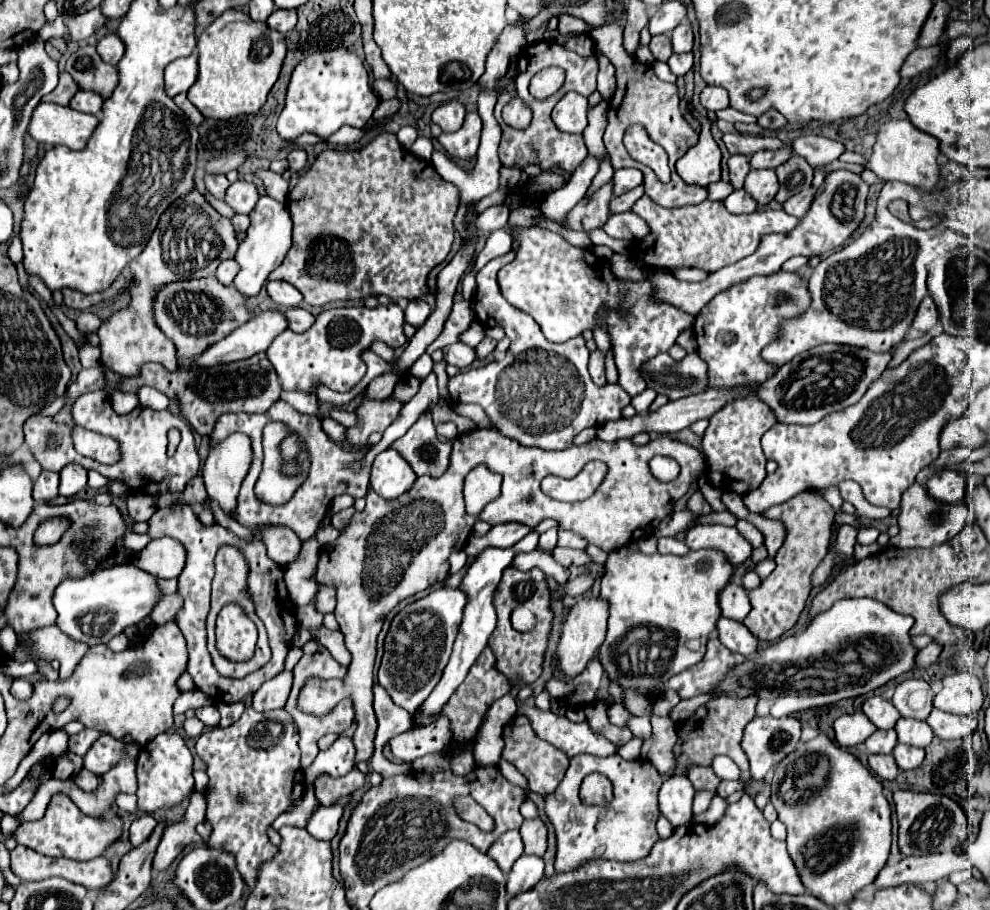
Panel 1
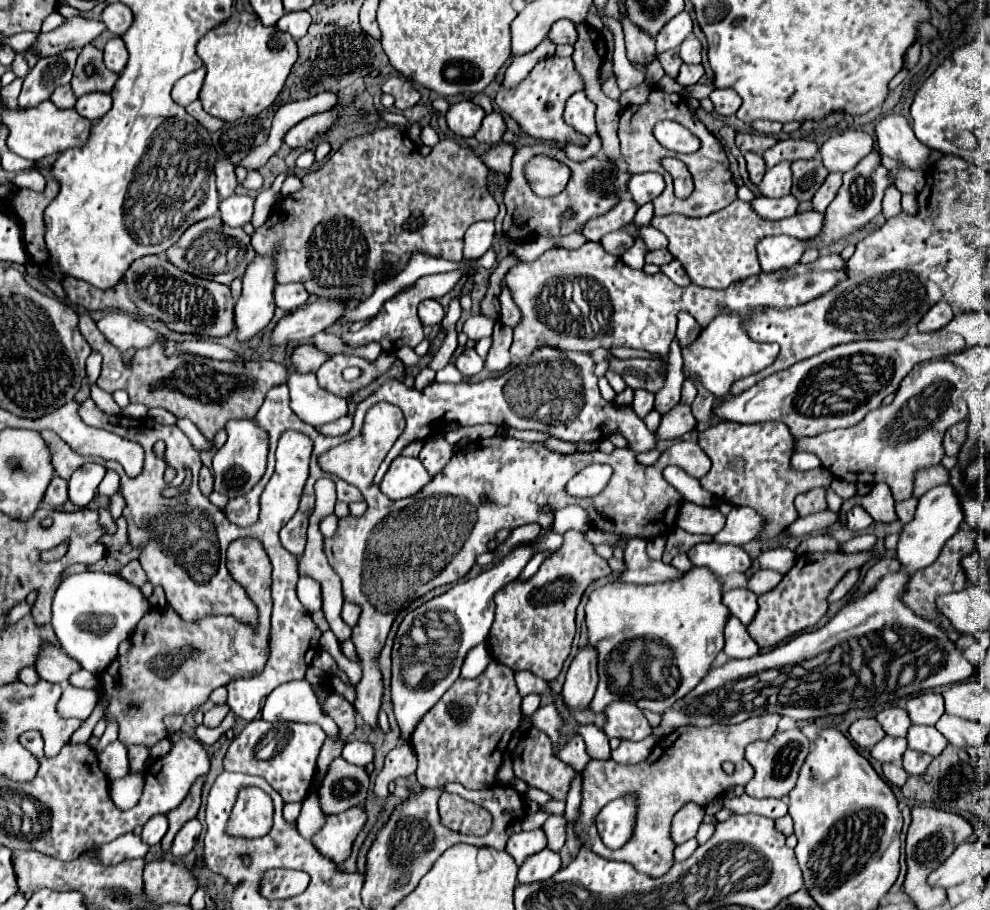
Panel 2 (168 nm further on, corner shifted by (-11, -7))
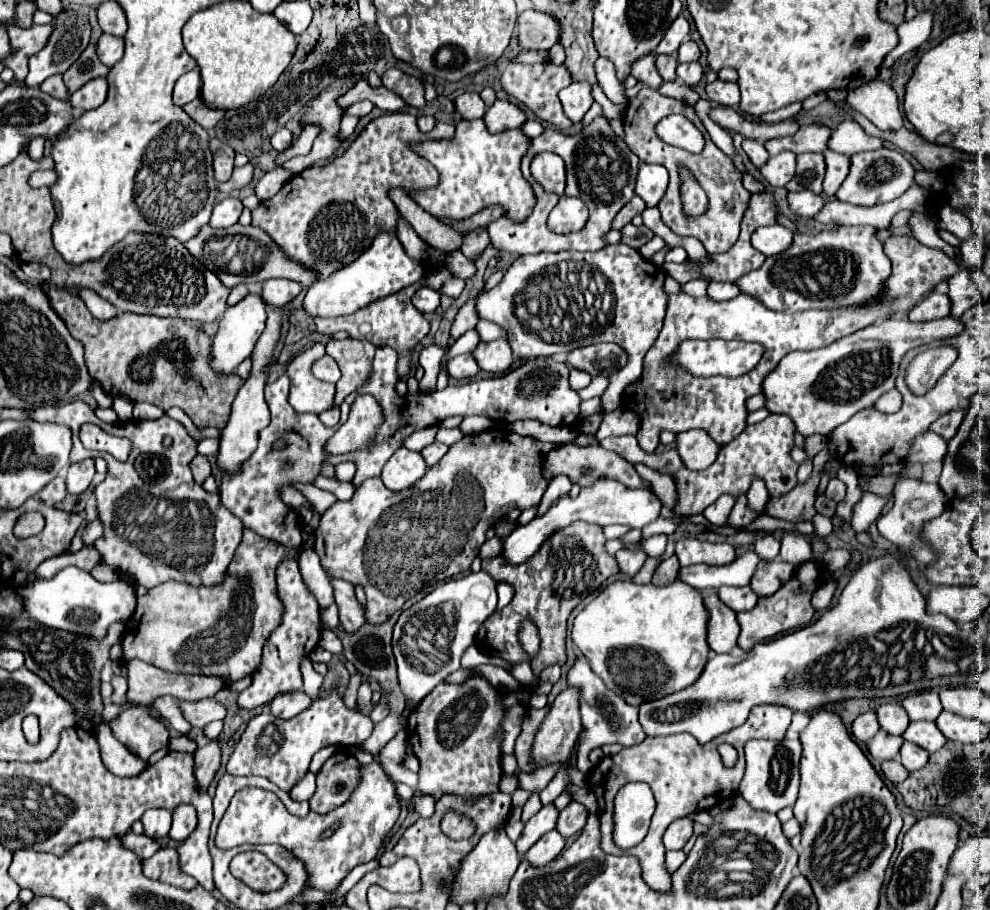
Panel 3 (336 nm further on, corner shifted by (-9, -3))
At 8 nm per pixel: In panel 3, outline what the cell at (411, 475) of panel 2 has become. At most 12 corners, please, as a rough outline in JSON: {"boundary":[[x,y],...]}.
{"boundary":[[400,447],[384,465],[382,481],[402,491],[426,473],[418,451]]}

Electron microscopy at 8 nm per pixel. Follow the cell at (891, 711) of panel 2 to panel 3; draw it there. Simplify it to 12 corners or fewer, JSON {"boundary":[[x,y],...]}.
{"boundary":[[895,699],[876,709],[880,727],[902,735],[910,725],[904,707]]}

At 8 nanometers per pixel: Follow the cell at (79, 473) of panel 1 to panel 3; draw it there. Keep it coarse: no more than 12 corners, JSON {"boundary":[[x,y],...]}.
{"boundary":[[94,459],[74,463],[66,473],[68,493],[80,495],[92,483]]}

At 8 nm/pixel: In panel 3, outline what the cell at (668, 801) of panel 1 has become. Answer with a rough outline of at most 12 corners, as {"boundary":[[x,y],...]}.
{"boundary":[[688,817],[672,823],[664,833],[666,849],[682,849],[692,837]]}

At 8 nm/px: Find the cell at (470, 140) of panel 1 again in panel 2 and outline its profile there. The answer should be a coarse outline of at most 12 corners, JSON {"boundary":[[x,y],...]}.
{"boundary":[[500,113],[484,117],[476,139],[486,145],[498,145],[506,131]]}

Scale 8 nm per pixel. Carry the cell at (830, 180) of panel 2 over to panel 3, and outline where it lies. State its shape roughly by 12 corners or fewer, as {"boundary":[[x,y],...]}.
{"boundary":[[826,149],[824,195],[832,197],[850,171],[850,155]]}

